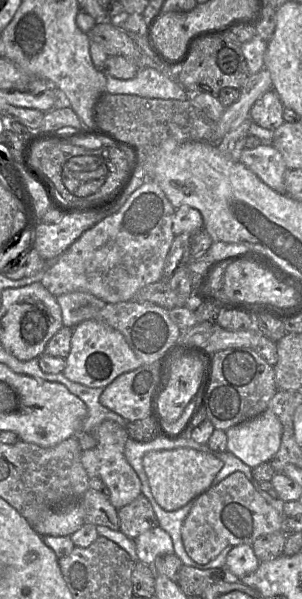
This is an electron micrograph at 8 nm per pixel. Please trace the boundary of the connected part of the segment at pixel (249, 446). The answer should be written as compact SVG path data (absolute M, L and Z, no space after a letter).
M266 409L262 414L226 430L227 451L250 468L270 462L281 444L282 425L279 418Z

